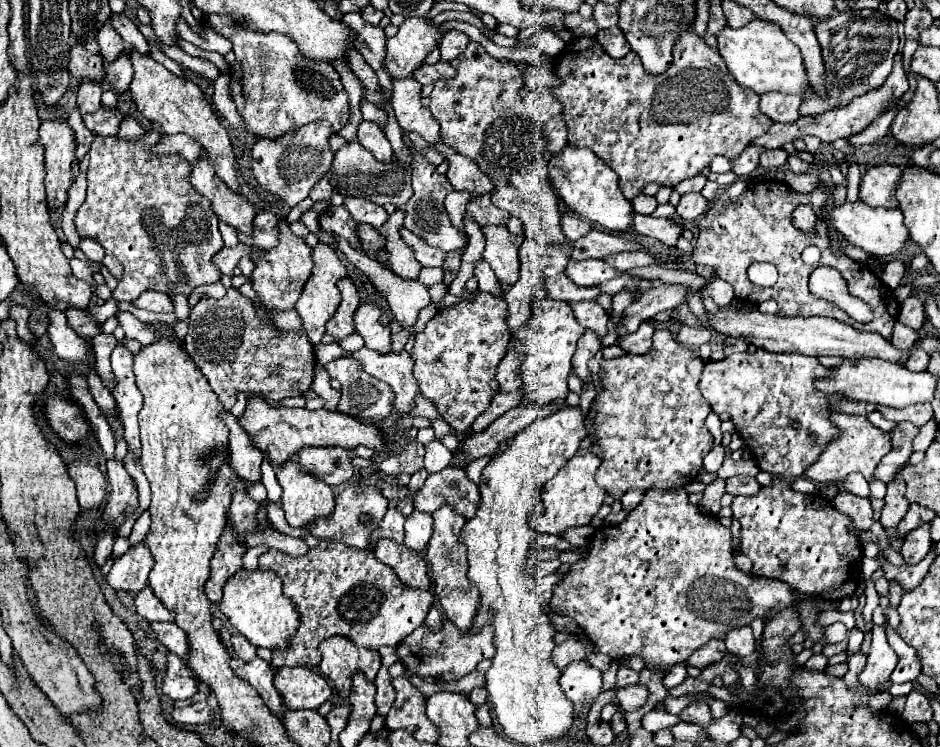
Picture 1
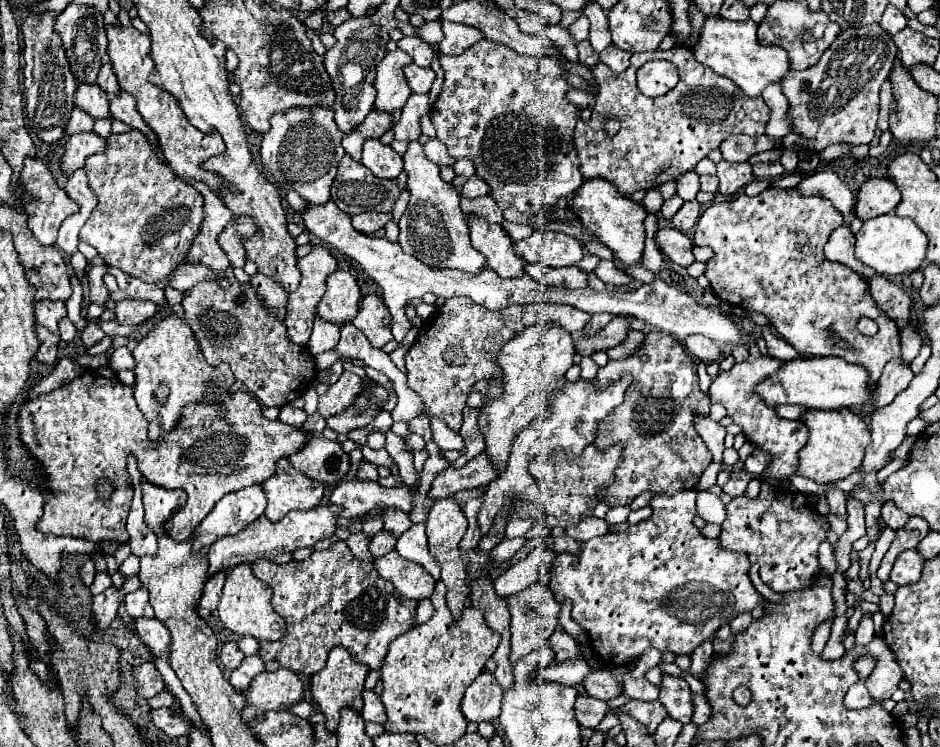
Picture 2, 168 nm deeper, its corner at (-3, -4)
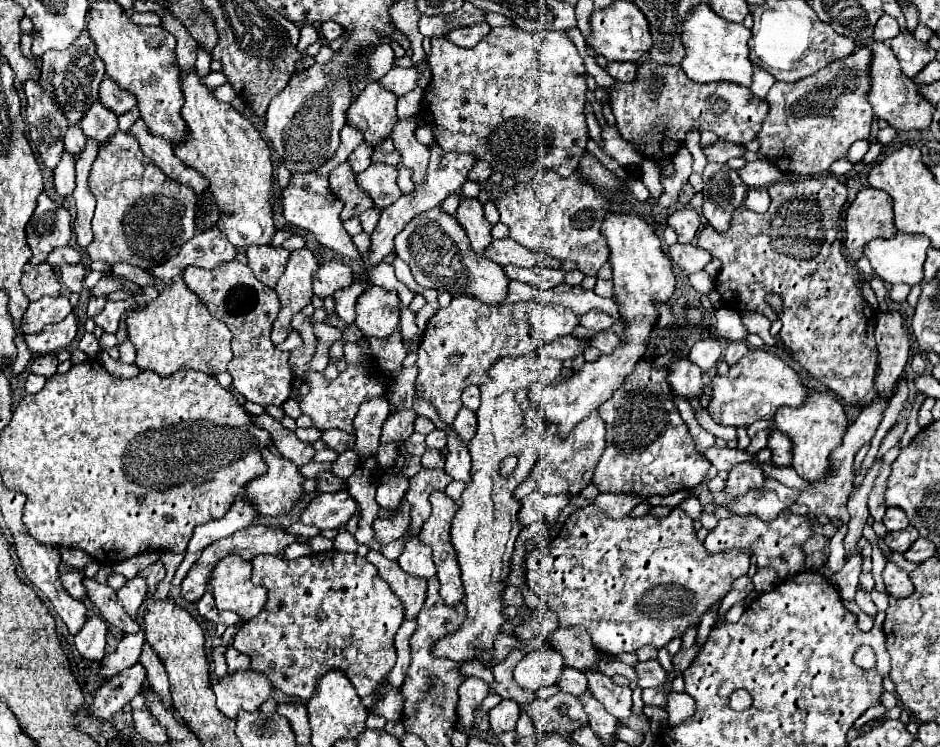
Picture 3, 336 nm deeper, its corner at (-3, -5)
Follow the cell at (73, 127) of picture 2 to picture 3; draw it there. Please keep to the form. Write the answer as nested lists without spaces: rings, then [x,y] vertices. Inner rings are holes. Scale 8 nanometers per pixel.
[[[79,125],[69,127],[69,131],[67,131],[67,135],[65,135],[65,149],[67,149],[69,153],[81,153],[83,147],[85,147],[85,141],[87,141],[87,137],[85,137],[85,133],[81,131]]]

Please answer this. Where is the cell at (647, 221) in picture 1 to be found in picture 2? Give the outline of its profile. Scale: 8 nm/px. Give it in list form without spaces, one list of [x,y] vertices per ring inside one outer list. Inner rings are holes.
[[[663,228],[657,232],[657,244],[659,248],[679,266],[689,266],[695,262],[693,258],[693,242],[687,234],[675,230],[675,228]]]

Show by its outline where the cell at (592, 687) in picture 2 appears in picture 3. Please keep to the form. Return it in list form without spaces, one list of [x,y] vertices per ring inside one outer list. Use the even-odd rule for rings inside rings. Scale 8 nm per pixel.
[[[571,667],[563,669],[563,675],[559,677],[559,683],[557,685],[561,687],[561,691],[571,693],[575,697],[581,697],[583,693],[591,693],[585,673],[579,673],[577,669],[571,669]]]

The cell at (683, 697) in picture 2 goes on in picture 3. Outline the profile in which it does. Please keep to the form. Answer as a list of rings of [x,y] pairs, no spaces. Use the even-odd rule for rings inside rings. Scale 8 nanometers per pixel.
[[[645,661],[645,663],[637,663],[635,667],[637,675],[639,675],[639,687],[665,687],[669,683],[669,677],[665,673],[665,669],[659,665],[659,661]]]

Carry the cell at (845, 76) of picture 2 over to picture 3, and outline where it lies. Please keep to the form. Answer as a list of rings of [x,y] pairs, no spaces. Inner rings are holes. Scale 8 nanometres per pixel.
[[[861,45],[855,49],[855,53],[851,53],[851,57],[847,57],[847,61],[833,61],[831,65],[823,67],[819,73],[813,73],[811,77],[805,77],[789,85],[777,81],[767,95],[769,113],[759,131],[759,141],[761,141],[759,151],[763,153],[763,157],[775,161],[775,165],[783,173],[821,175],[827,173],[833,161],[843,159],[847,155],[847,149],[857,139],[867,139],[873,123],[873,111],[867,101],[867,93],[871,91],[869,65],[871,65],[871,49]]]

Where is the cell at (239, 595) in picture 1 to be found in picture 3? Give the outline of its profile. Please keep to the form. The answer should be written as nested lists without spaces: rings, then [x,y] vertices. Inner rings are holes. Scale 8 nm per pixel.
[[[227,555],[219,561],[213,569],[209,589],[213,591],[217,607],[235,611],[243,623],[261,613],[267,603],[267,589],[253,585],[251,563],[239,555]]]

